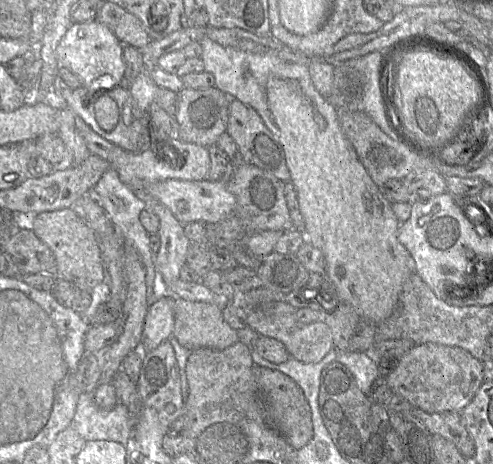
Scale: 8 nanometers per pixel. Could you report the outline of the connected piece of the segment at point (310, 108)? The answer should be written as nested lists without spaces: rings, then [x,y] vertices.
[[[209,38],[199,43],[204,70],[213,74],[215,87],[254,108],[281,144],[291,182],[298,194],[306,240],[323,253],[326,274],[336,289],[339,301],[350,304],[361,319],[369,319],[378,326],[393,313],[403,285],[416,273],[416,264],[398,239],[398,228],[402,223],[342,132],[337,109],[315,88],[307,61],[287,62],[273,52],[249,52],[226,47]]]

